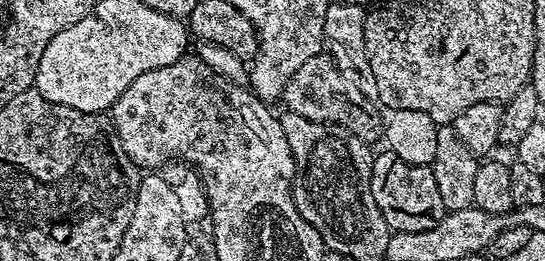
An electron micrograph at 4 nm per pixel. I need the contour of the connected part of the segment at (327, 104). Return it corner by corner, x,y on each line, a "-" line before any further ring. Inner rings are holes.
327,53
312,56
301,65
284,88
282,103
289,112
298,114
310,122
331,125
339,132
348,133
363,141
364,144
381,140
382,125
380,121
376,122
376,117
372,114
373,102
368,101
354,83
343,78

